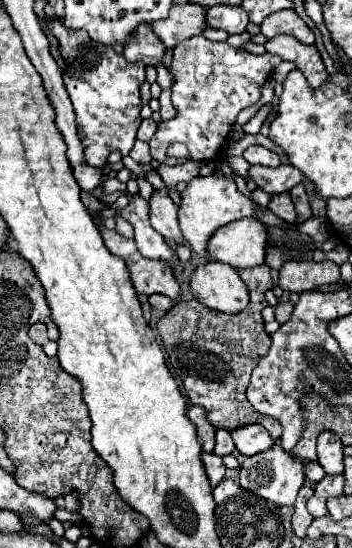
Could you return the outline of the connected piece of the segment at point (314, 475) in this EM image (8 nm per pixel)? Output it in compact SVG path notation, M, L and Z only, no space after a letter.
M305 462L305 476L309 482L319 482L325 476L325 470L319 466L319 462Z

